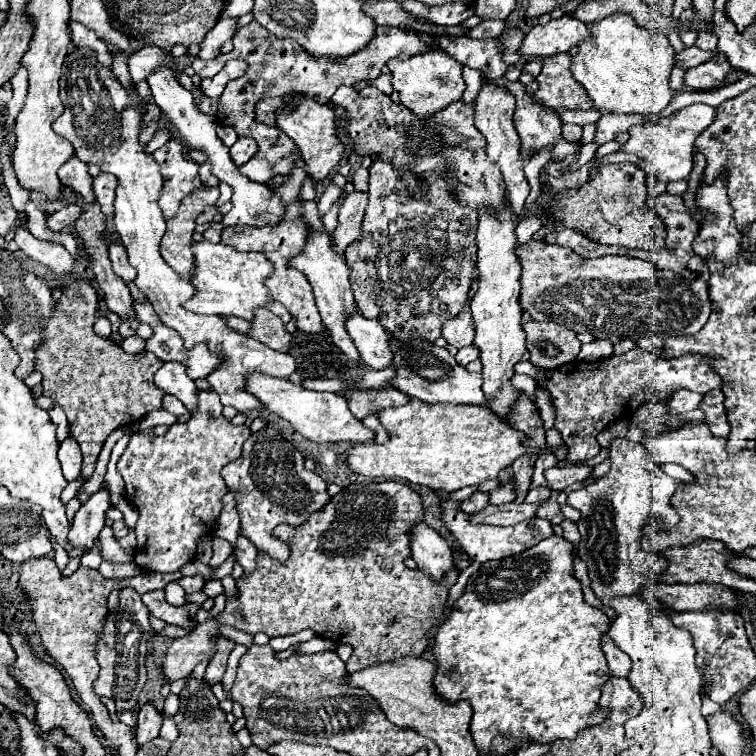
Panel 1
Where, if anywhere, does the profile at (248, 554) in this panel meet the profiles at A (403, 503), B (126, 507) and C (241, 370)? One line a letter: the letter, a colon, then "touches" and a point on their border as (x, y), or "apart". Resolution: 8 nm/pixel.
A: touches (255, 564)
B: apart
C: apart

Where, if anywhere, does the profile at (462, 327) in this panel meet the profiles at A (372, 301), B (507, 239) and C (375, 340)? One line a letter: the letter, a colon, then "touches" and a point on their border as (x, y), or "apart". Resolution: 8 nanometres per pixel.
A: touches (464, 304)
B: touches (470, 306)
C: apart

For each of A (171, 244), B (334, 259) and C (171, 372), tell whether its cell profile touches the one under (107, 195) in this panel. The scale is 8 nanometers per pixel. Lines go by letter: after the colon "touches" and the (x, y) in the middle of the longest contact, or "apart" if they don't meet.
A: apart
B: apart
C: apart

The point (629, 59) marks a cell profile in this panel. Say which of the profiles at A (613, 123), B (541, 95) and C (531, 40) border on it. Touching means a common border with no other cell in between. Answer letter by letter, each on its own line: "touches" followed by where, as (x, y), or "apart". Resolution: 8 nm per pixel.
A: touches (628, 113)
B: touches (580, 84)
C: touches (585, 37)

